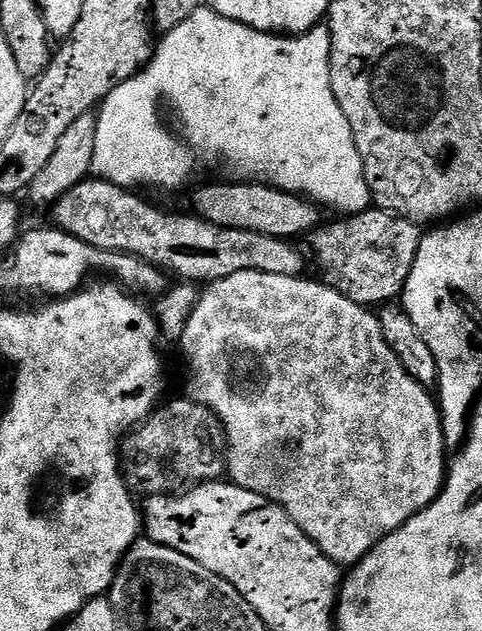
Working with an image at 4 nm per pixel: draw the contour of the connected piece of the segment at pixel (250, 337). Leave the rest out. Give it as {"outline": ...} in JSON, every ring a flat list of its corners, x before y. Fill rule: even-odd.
{"outline":[[249,270,241,271,240,274,229,275,228,278,222,278,219,281,210,282,200,292,197,307,193,311,193,315,189,315,189,323,185,323,185,331,178,338,179,345,183,348,183,357,187,360,186,396,190,400,209,407,219,417,219,422,223,424,223,434,227,436,227,444,225,446,227,455,226,476,234,484,245,487,245,491,253,491,257,495,261,495,265,499,269,499,273,503,281,506,289,515,289,519,293,519,293,523,297,523,297,527,301,527,301,531,305,531,305,535,309,535,309,539,313,539,313,543,317,543,320,554,326,560,328,557,329,560,336,561,339,565,350,567,357,564,378,541,385,539,393,531,397,531,413,514,421,512,426,505,433,503,437,499,437,495,443,489,443,481,447,477,447,455,445,452,445,442,443,440,443,418,439,412,436,398,432,396,424,385,417,383,417,379,413,379,409,375,409,371,405,371,401,359,397,359,397,355,393,355,389,343,385,343,385,335,381,331,381,323,379,322,378,316,368,306,358,305,352,299,347,298,337,290,324,284,322,280,306,281,306,279,307,277,303,275,300,277,290,277,289,275,265,274,261,271]]}

